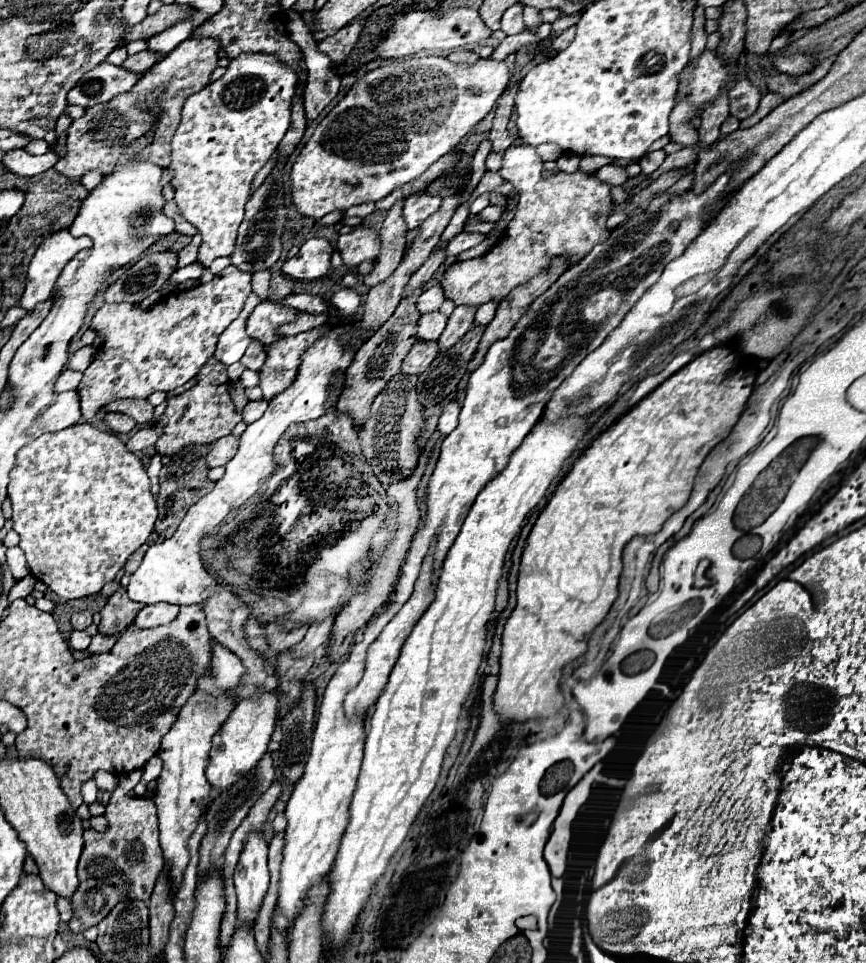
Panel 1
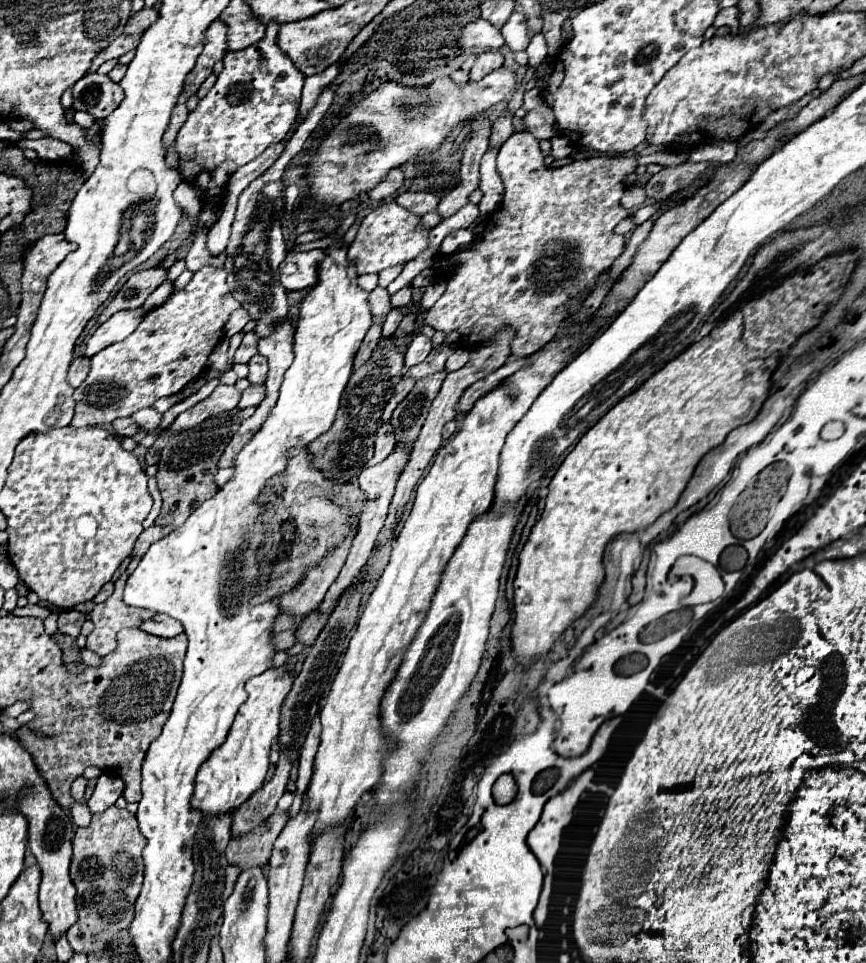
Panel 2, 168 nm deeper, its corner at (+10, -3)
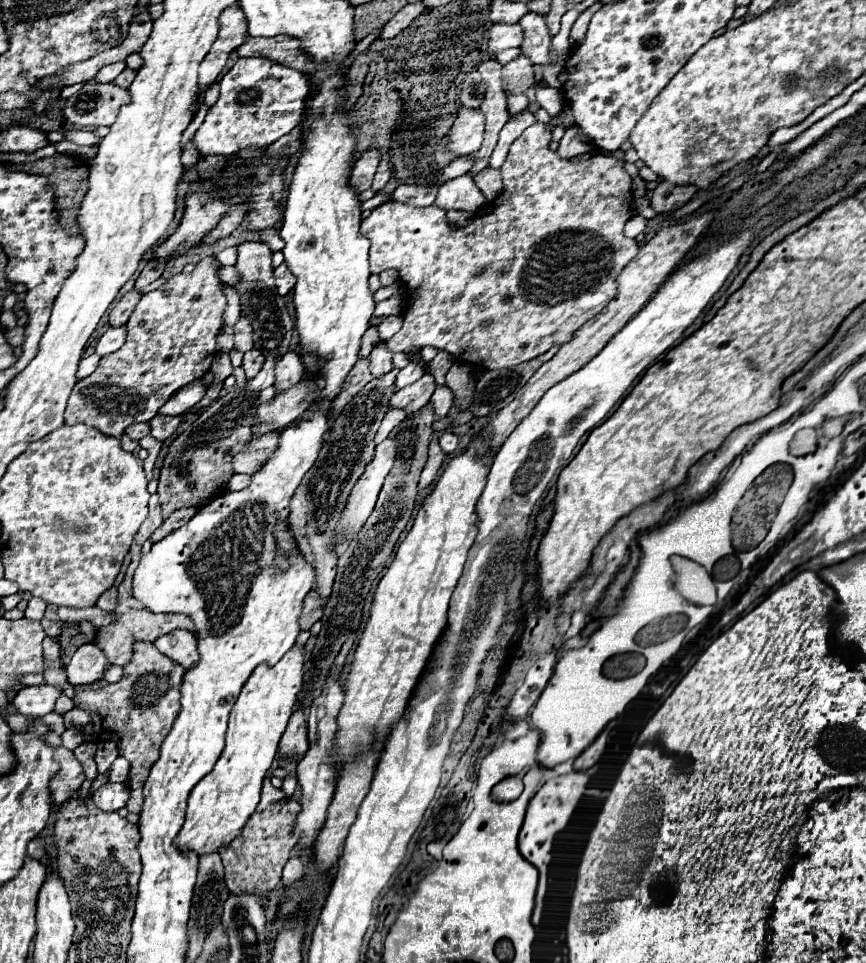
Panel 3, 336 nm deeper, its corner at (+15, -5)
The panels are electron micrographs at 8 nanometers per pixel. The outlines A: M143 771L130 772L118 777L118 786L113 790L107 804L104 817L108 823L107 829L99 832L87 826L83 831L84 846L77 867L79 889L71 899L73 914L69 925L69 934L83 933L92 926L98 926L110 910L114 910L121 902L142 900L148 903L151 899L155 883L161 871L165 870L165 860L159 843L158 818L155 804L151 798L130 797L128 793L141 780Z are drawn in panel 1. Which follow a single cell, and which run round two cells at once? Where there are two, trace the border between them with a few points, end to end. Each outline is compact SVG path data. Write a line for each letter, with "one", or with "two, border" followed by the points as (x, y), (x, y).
A: one

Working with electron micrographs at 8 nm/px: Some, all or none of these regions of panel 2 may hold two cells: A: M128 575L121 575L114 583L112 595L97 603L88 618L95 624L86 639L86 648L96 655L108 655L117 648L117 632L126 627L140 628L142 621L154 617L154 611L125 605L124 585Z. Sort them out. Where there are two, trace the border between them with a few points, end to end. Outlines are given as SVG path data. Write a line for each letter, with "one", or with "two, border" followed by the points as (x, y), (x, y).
A: one

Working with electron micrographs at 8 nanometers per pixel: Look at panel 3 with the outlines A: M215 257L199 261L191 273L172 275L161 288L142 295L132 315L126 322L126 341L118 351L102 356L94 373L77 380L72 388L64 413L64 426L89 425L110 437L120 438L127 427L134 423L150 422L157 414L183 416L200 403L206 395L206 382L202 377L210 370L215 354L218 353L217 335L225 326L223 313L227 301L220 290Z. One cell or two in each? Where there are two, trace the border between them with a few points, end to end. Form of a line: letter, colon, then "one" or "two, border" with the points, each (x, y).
A: two, border (201, 378), (196, 378), (184, 384), (158, 410), (159, 413)

